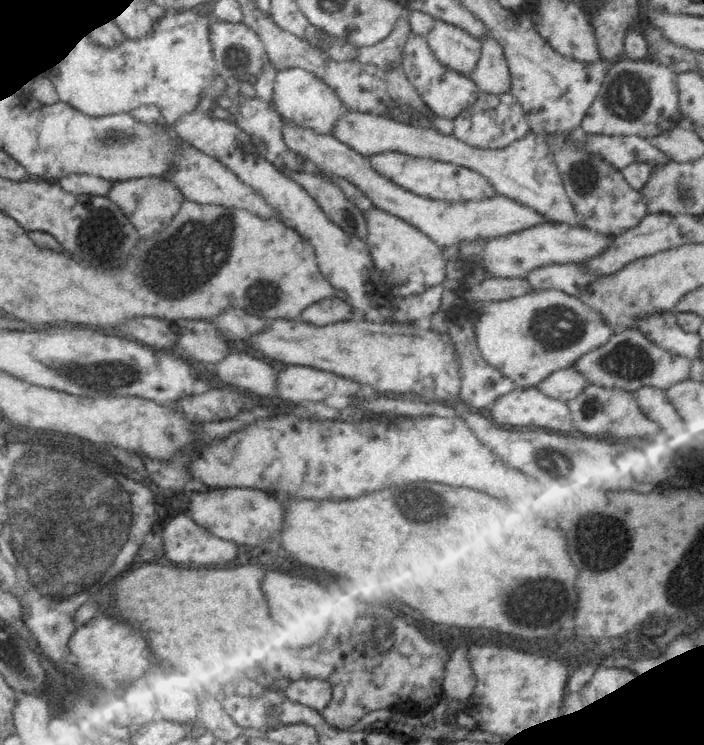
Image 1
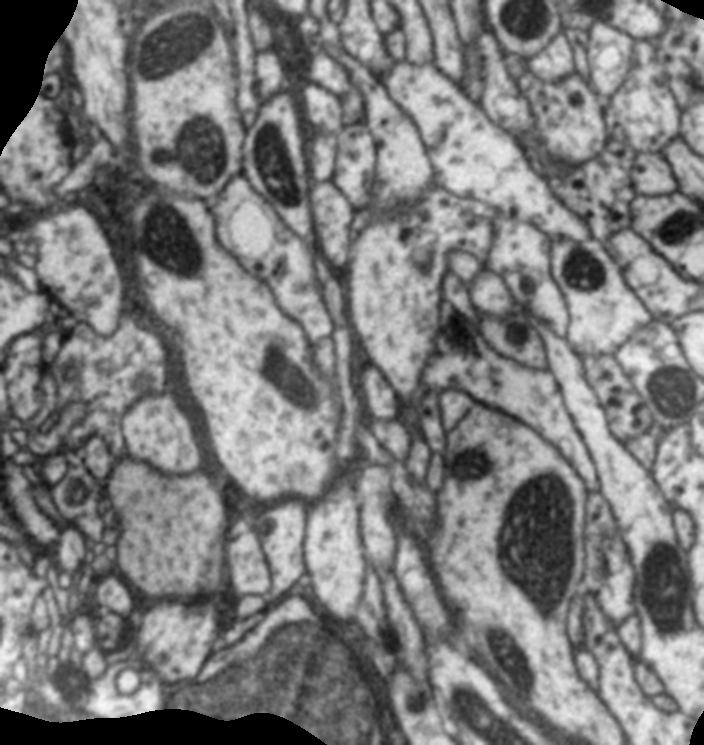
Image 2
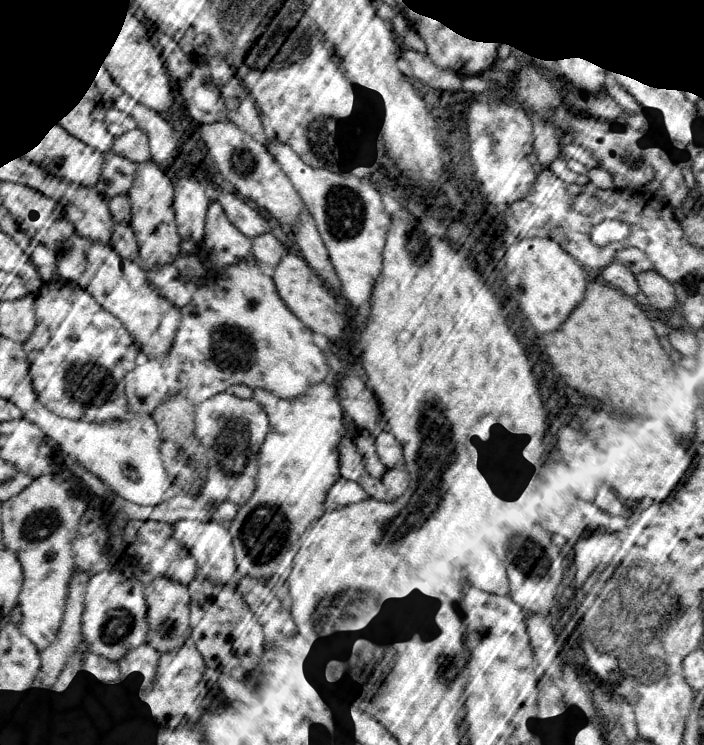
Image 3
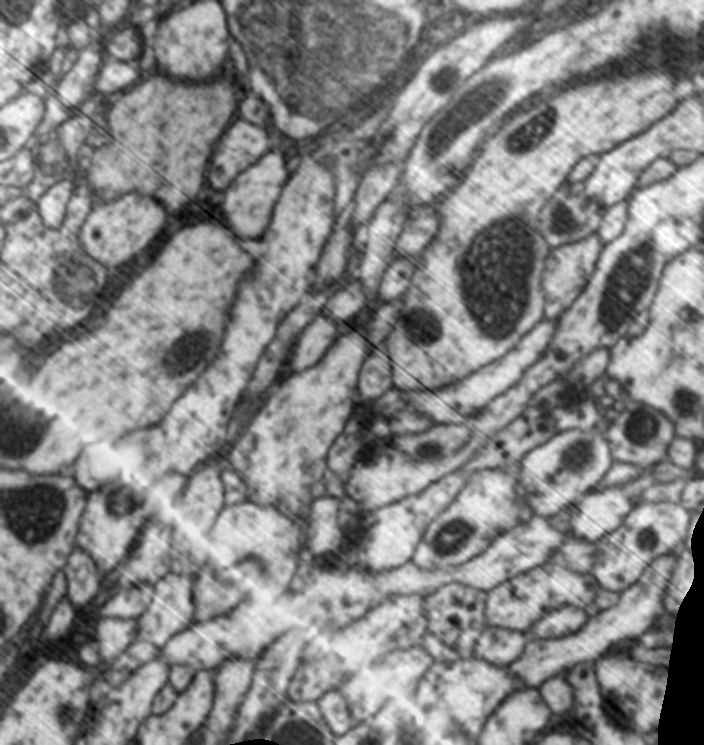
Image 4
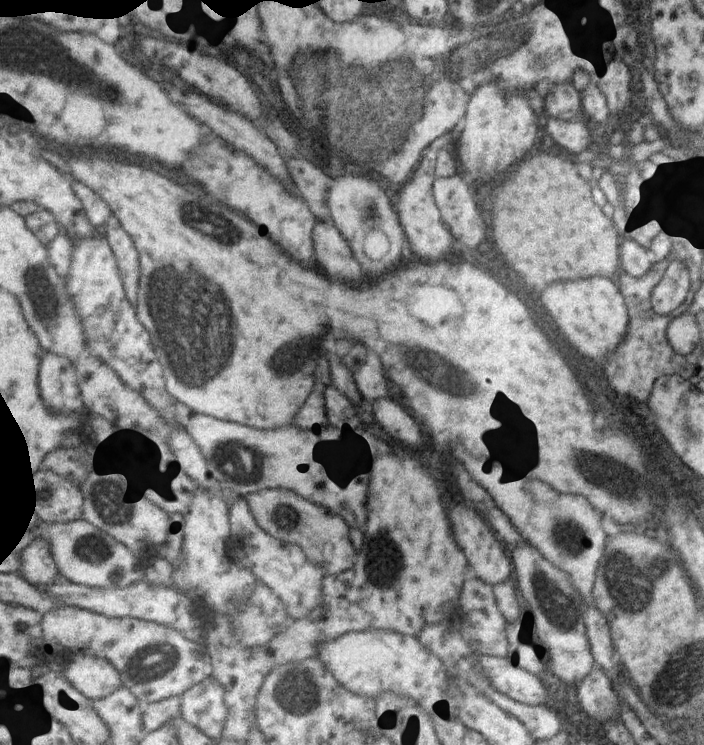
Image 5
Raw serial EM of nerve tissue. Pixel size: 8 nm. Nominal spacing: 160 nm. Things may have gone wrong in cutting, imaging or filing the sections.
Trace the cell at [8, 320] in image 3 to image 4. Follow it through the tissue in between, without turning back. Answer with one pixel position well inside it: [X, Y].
[332, 708]

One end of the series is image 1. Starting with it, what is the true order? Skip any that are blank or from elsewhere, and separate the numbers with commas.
1, 4, 2, 5, 3

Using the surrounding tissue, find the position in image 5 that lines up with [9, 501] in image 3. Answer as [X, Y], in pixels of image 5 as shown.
[152, 706]

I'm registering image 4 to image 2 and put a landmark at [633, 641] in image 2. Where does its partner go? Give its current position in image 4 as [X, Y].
[631, 209]

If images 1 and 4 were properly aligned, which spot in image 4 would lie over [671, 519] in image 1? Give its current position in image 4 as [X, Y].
[10, 589]

